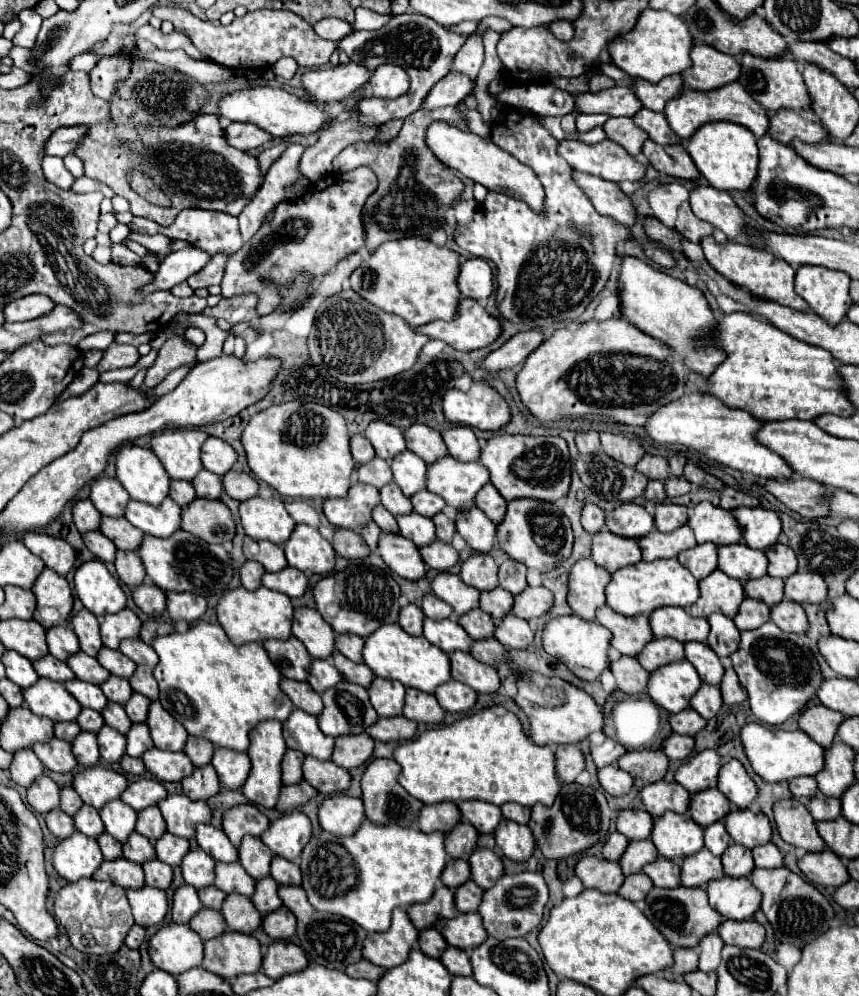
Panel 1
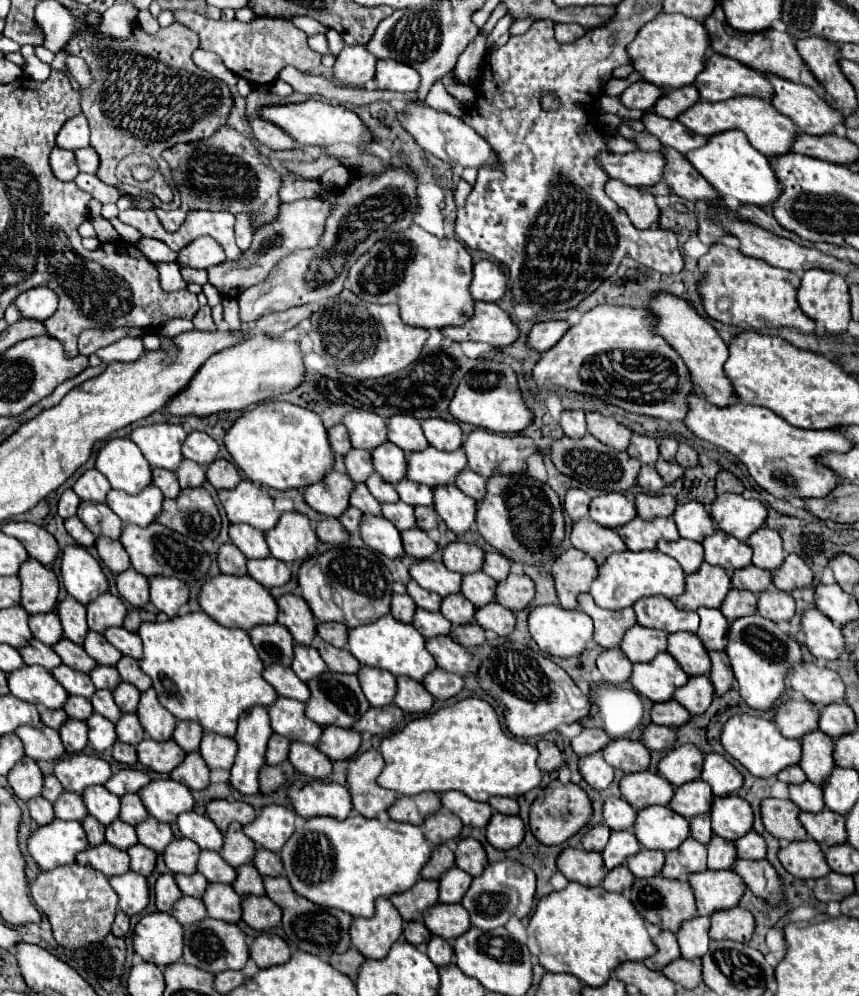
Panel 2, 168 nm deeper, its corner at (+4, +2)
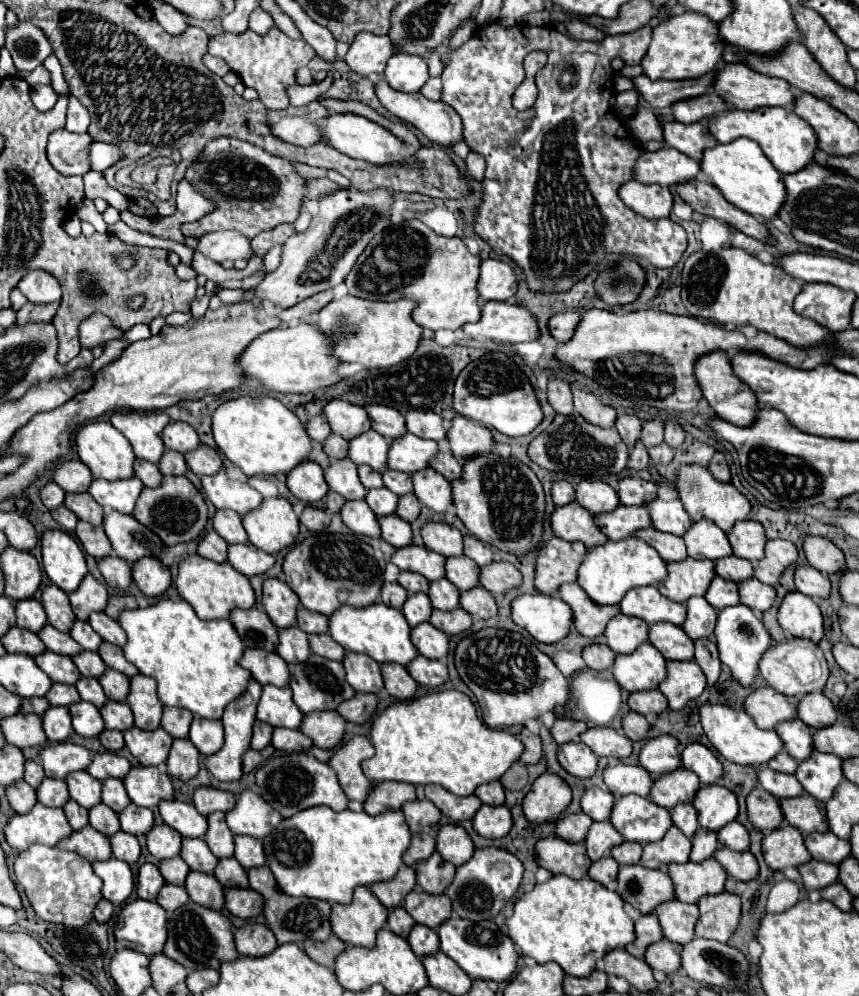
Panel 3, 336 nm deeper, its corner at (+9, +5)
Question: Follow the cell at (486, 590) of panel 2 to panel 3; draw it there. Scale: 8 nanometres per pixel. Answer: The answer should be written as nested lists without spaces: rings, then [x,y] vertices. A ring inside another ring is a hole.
[[[466,555],[446,559],[446,579],[452,581],[460,591],[470,591],[478,587],[478,573],[480,567],[470,561]]]

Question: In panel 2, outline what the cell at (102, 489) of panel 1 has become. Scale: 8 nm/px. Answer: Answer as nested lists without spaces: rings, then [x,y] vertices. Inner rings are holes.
[[[95,468],[85,470],[79,476],[79,480],[73,484],[73,492],[81,500],[89,500],[89,502],[105,502],[105,496],[109,490],[111,490],[109,480]]]

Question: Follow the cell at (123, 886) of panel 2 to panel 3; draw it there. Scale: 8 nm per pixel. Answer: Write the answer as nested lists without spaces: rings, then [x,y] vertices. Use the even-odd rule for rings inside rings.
[[[112,857],[108,861],[98,861],[92,867],[94,867],[94,873],[104,881],[104,887],[102,887],[104,899],[118,905],[130,897],[130,893],[134,891],[134,875],[130,865]]]

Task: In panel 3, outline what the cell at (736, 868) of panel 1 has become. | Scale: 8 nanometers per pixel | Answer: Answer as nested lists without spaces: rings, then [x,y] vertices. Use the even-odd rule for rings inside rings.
[[[698,829],[698,833],[692,839],[692,855],[690,861],[698,863],[698,861],[706,861],[710,857],[714,857],[718,849],[718,837],[714,831],[708,829]]]

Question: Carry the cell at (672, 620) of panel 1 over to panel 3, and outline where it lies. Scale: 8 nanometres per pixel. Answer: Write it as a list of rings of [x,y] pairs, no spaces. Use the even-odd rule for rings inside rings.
[[[636,587],[620,601],[620,609],[628,617],[638,617],[646,623],[674,623],[682,625],[686,619],[686,607],[666,599],[658,587]]]

